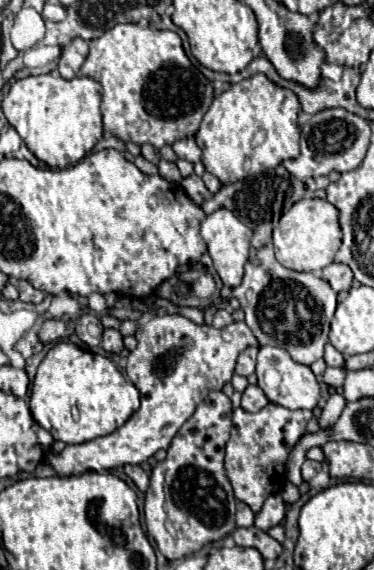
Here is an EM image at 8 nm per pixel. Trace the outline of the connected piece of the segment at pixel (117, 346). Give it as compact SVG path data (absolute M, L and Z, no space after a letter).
M112 328L104 330L104 334L102 334L102 348L104 348L106 352L120 354L120 352L124 350L124 344L122 344L122 336L120 336L120 332L118 332L118 330L112 330Z

